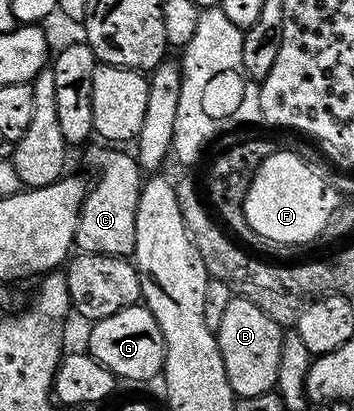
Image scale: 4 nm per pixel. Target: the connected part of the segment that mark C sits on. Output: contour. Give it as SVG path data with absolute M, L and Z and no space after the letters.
M108 149L112 151L92 151L88 159L94 166L100 167L100 176L89 186L80 210L80 220L76 230L75 246L85 255L123 255L131 256L136 238L134 237L134 221L138 209L138 197L142 186L142 168L136 162L135 154L124 152L124 149Z

